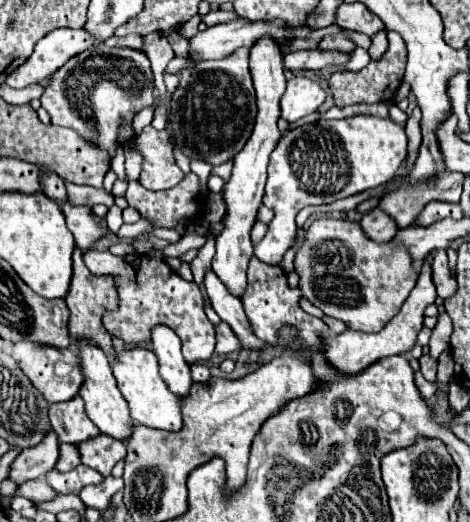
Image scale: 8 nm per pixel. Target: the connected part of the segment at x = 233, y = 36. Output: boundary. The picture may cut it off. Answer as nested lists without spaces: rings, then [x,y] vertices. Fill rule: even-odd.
[[[236,18],[236,20],[224,22],[224,24],[210,26],[208,30],[198,32],[194,38],[190,38],[190,56],[188,56],[188,60],[194,62],[194,60],[224,58],[224,56],[232,54],[238,48],[252,48],[262,36],[272,38],[280,46],[280,50],[284,46],[284,42],[288,42],[288,40],[294,38],[294,34],[290,32],[290,24],[286,24],[286,20],[280,20],[278,18],[278,20],[272,20],[272,22],[248,22],[244,18]]]

